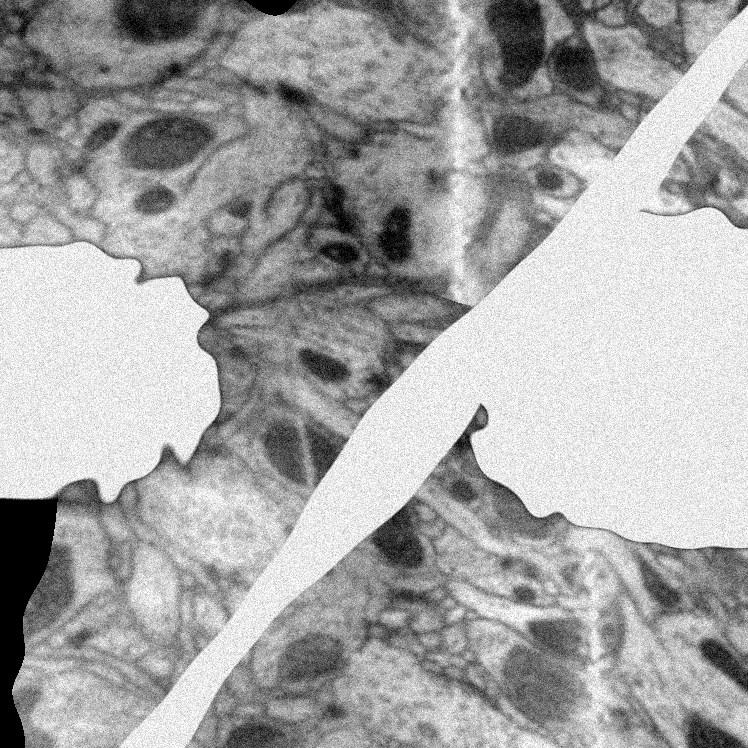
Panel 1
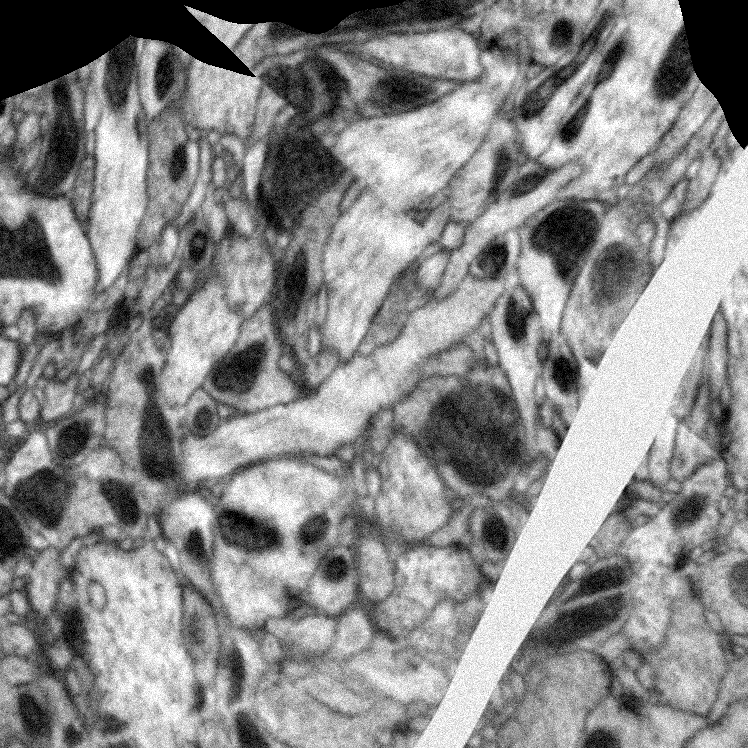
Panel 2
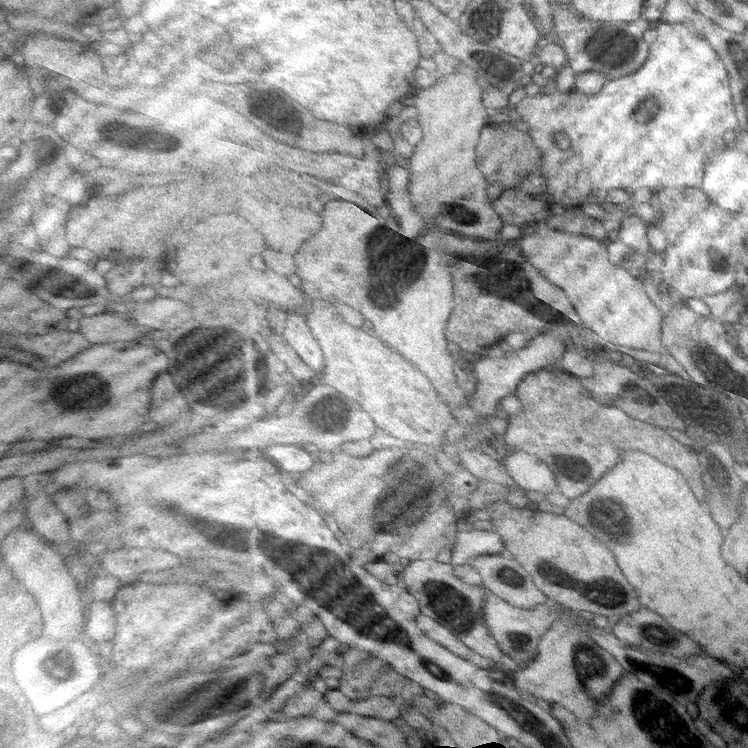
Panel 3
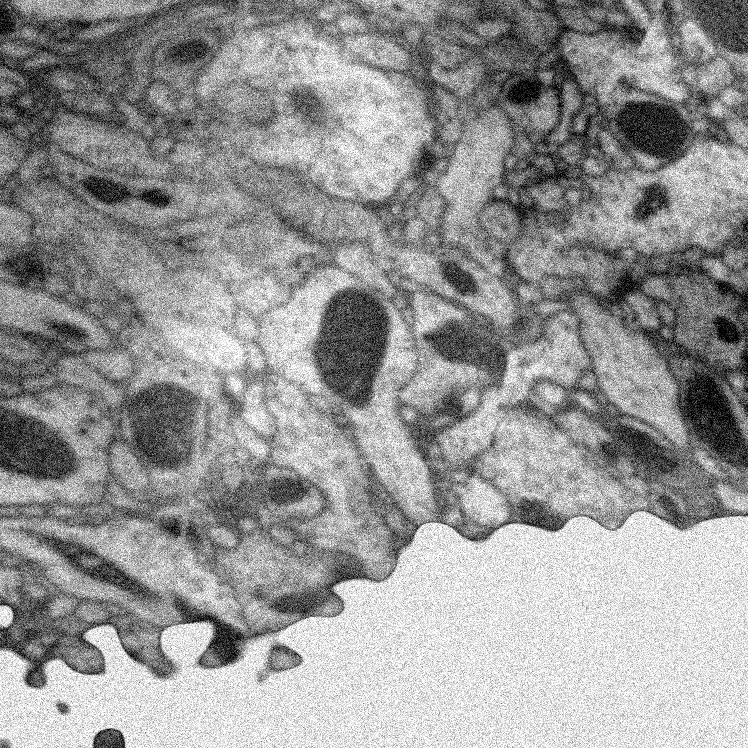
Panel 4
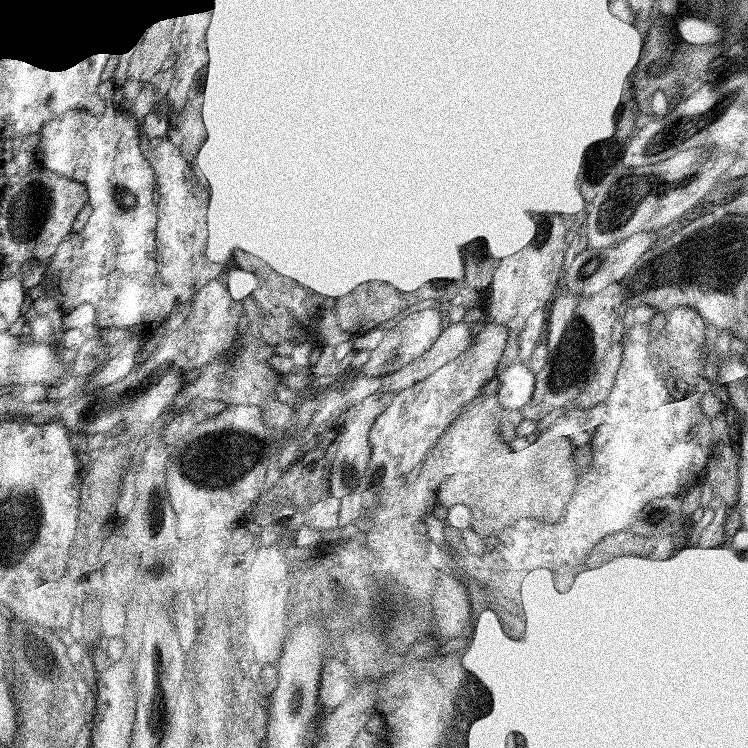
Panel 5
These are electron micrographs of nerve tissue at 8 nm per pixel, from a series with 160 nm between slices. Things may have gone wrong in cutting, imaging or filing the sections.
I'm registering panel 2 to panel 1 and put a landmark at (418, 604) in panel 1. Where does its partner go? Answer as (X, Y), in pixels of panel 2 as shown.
(681, 533)

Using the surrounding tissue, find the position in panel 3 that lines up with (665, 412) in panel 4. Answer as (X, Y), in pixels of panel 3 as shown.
(654, 346)

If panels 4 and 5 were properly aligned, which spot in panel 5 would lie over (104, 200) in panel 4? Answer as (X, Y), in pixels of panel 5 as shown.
(169, 706)

